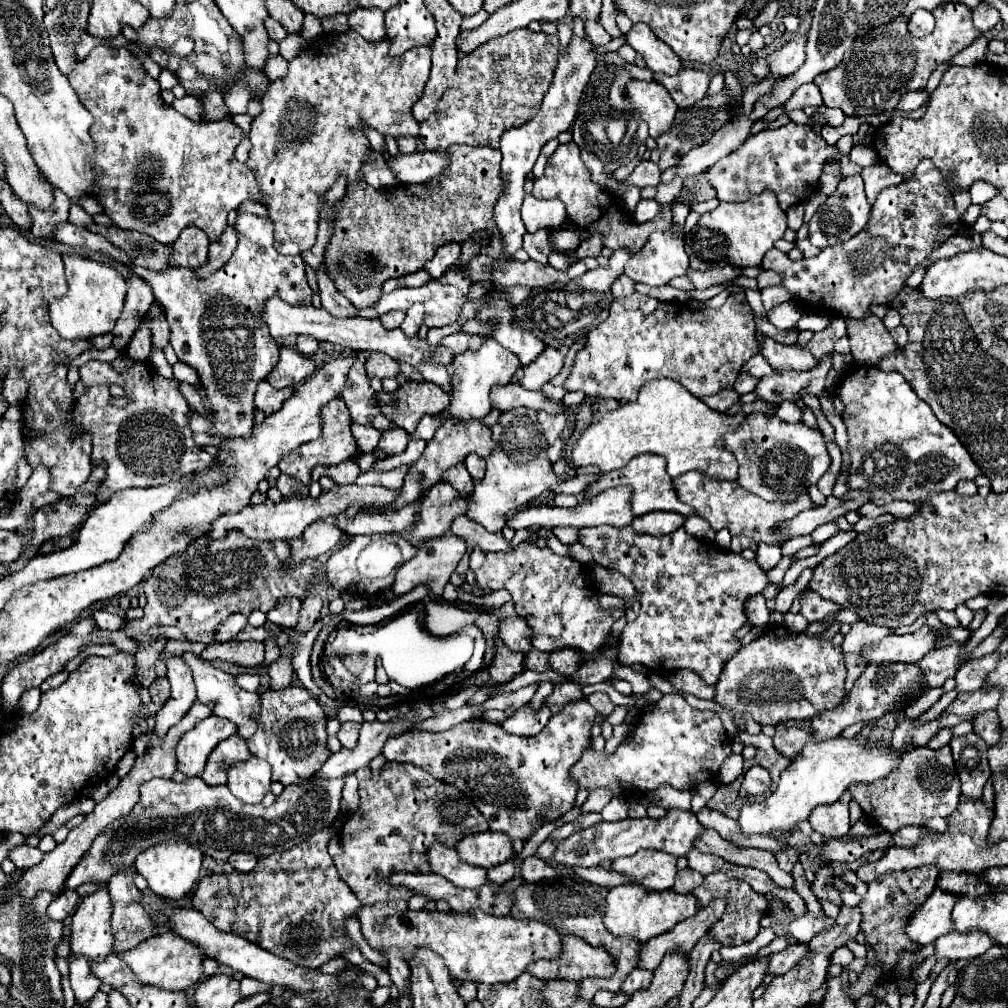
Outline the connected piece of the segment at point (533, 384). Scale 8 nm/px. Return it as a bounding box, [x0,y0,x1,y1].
[519,348,565,390]

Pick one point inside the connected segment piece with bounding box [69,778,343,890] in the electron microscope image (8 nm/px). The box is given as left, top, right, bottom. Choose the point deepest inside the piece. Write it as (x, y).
(210, 817)

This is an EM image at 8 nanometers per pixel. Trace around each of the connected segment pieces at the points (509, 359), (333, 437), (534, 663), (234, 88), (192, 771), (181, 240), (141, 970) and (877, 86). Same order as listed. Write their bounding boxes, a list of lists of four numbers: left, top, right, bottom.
[[439,338,521,418],[279,398,359,486],[525,648,555,672],[225,82,251,114],[177,716,235,776],[169,228,209,270],[115,932,203,990],[813,4,981,116]]

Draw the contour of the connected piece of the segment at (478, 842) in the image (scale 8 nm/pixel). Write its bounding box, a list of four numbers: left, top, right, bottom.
[455,832,513,868]

